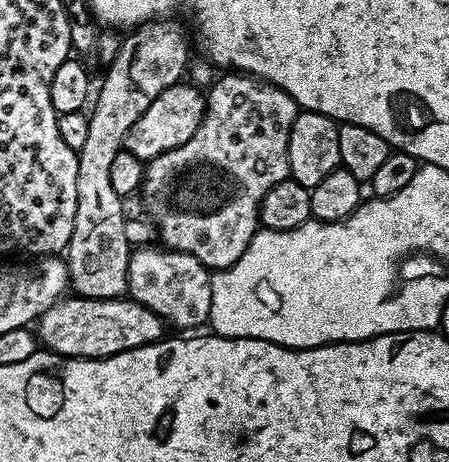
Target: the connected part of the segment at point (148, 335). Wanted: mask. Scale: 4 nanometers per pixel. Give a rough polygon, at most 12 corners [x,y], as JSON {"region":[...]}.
{"region":[[71,295],[38,317],[47,352],[99,360],[155,344],[161,316]]}

